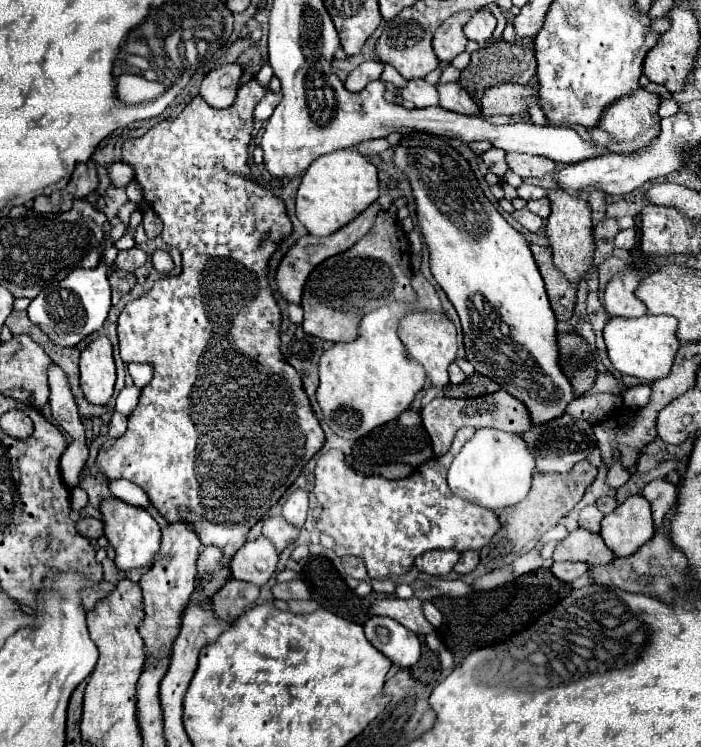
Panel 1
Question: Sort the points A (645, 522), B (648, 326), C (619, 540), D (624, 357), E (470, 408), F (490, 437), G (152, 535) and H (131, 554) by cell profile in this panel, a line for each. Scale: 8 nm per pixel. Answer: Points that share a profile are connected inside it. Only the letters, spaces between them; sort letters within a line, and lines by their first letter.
A C
B D
E
F
G H

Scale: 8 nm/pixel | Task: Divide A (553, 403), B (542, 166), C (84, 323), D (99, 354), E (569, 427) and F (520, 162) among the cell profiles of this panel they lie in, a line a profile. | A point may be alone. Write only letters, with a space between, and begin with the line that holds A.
A
B F
C
D
E

